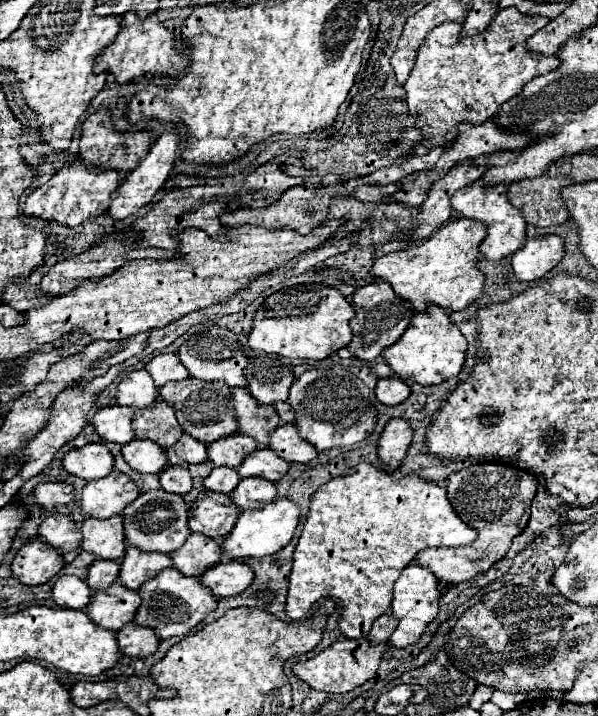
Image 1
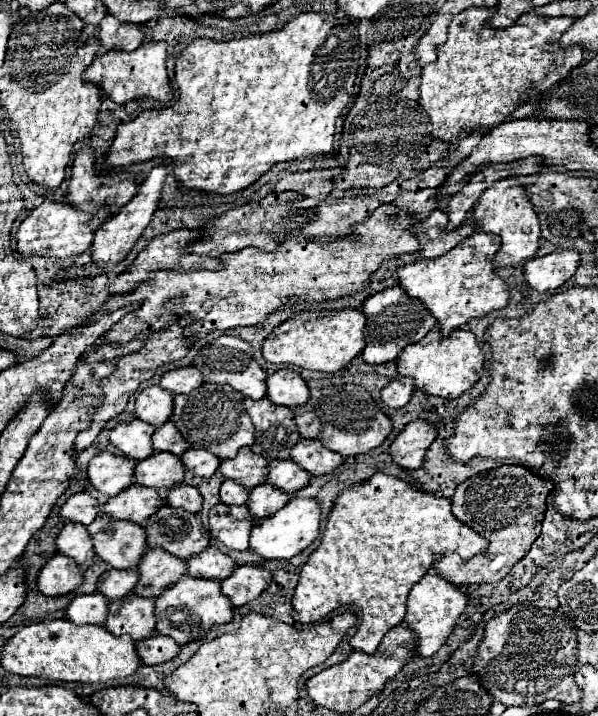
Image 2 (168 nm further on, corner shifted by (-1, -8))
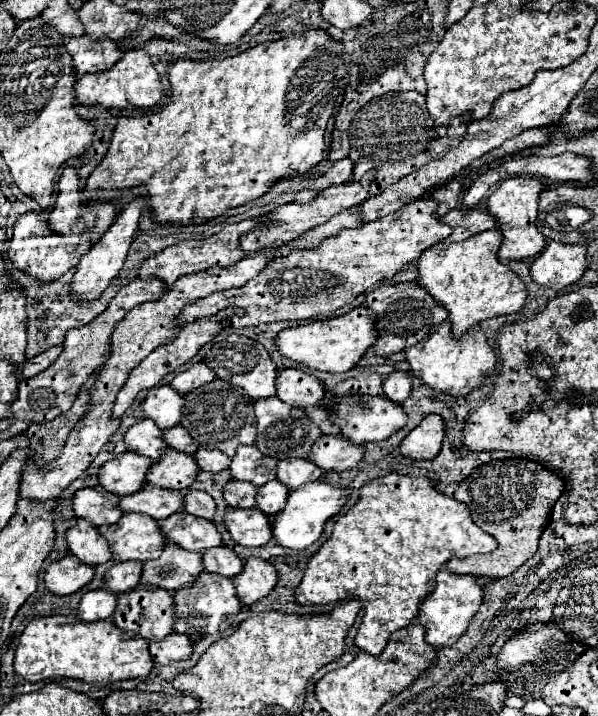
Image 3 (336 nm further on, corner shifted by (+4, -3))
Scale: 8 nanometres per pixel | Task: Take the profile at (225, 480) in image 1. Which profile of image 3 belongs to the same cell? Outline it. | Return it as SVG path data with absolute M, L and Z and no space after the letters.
M231 479L223 487L223 497L229 507L243 507L243 509L255 507L255 493L257 493L257 487L253 483L245 483L245 481Z

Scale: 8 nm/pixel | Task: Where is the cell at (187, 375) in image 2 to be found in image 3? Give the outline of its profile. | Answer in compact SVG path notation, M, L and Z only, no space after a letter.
M195 363L189 369L177 373L169 387L173 387L177 393L185 395L185 393L189 393L189 391L213 381L213 379L215 379L215 373L205 363Z

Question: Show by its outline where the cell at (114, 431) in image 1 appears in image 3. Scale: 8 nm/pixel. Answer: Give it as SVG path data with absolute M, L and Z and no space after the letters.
M141 419L133 427L129 427L127 433L123 435L123 443L127 451L135 451L153 461L157 461L163 449L167 447L161 437L159 427L151 419Z

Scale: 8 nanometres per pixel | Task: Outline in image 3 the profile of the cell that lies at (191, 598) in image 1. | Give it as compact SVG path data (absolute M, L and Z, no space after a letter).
M201 573L191 587L173 593L173 609L177 615L173 631L185 633L189 639L199 641L203 635L215 635L229 629L235 621L235 615L241 611L241 603L235 595L235 585L231 579L217 573Z

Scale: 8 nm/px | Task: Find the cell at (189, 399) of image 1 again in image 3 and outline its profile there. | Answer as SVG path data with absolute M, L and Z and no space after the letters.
M215 379L213 383L205 383L197 391L189 391L185 397L185 411L181 425L193 435L193 439L205 449L219 449L229 457L235 455L239 445L253 445L257 437L253 399L243 393L241 387L235 387L229 381Z

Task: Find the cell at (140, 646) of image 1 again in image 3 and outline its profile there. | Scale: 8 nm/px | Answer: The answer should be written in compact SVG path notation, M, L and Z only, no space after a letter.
M171 633L163 641L149 643L149 653L155 663L167 665L171 661L187 659L191 655L191 639L187 635Z

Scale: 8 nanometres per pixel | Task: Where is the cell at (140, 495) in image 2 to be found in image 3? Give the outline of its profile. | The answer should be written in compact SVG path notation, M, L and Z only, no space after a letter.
M145 483L141 491L121 497L119 499L121 511L135 511L135 513L145 513L151 515L151 519L161 521L167 519L169 515L181 511L183 507L183 493L181 491L171 491L171 489L161 489L151 483Z

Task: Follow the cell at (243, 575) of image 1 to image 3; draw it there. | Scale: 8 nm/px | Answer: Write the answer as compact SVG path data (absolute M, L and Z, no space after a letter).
M249 557L245 561L245 567L239 575L235 575L233 585L237 589L237 597L243 605L251 605L265 597L277 583L277 571L271 563L259 559L259 557Z

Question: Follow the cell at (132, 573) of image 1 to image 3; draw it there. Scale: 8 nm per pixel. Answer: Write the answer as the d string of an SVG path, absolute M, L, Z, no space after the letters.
M167 541L159 559L143 563L141 583L149 583L167 591L177 591L193 585L201 571L201 553L185 551Z

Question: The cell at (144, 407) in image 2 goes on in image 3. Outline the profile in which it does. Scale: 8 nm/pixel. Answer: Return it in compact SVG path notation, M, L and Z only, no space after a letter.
M161 385L149 389L141 407L143 415L153 419L159 429L167 429L181 421L183 397L177 391L173 391L169 385Z

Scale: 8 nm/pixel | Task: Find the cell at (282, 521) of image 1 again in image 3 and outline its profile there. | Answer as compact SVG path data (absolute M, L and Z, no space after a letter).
M323 481L305 483L299 489L293 489L289 493L289 497L287 497L285 509L279 511L273 517L273 523L271 523L271 541L277 543L277 545L281 545L281 547L295 549L295 551L307 549L309 545L313 545L319 539L325 521L331 515L339 513L339 509L345 503L345 497L347 497L347 493L341 487L329 485L329 483L323 483Z

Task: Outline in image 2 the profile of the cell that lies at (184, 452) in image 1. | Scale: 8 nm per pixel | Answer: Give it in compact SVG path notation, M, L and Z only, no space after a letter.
M190 448L182 456L182 462L184 462L184 466L190 472L194 472L194 474L198 474L202 478L210 478L218 470L222 460L218 456L214 456L214 454L210 454L210 452L206 452L206 450L194 450L194 448Z

